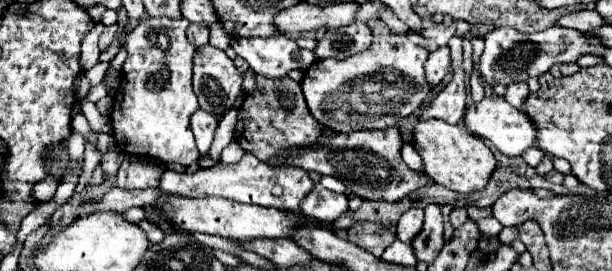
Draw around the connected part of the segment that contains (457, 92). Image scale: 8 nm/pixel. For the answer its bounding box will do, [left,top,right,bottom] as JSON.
[420,37,466,125]

